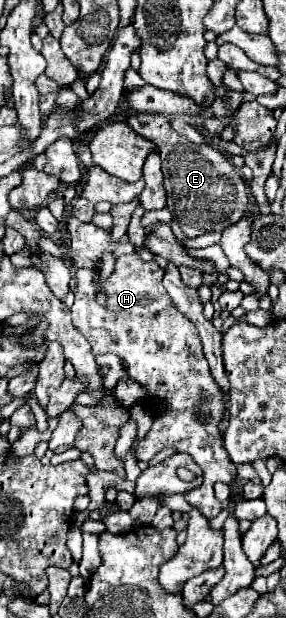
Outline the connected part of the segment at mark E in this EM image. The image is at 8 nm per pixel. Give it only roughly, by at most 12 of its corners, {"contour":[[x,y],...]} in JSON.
{"contour":[[170,115],[124,123],[160,147],[166,209],[186,237],[246,215],[248,183]]}

